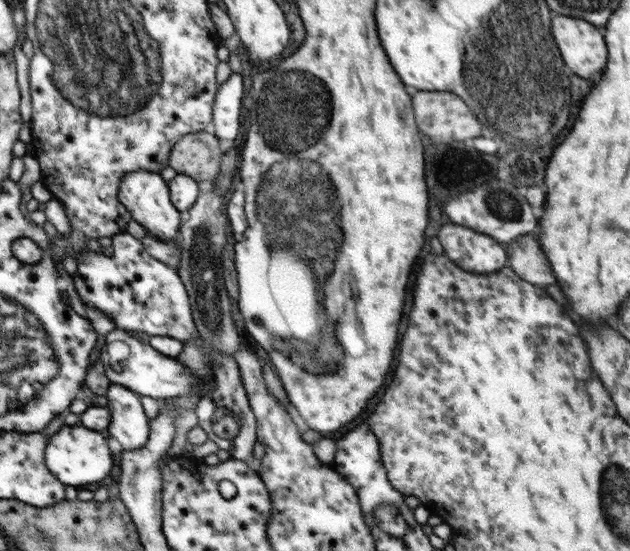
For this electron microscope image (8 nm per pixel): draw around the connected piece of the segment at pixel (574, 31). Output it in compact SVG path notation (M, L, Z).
M557 16L551 22L553 36L565 64L583 78L595 78L605 70L608 48L599 27L572 16Z

